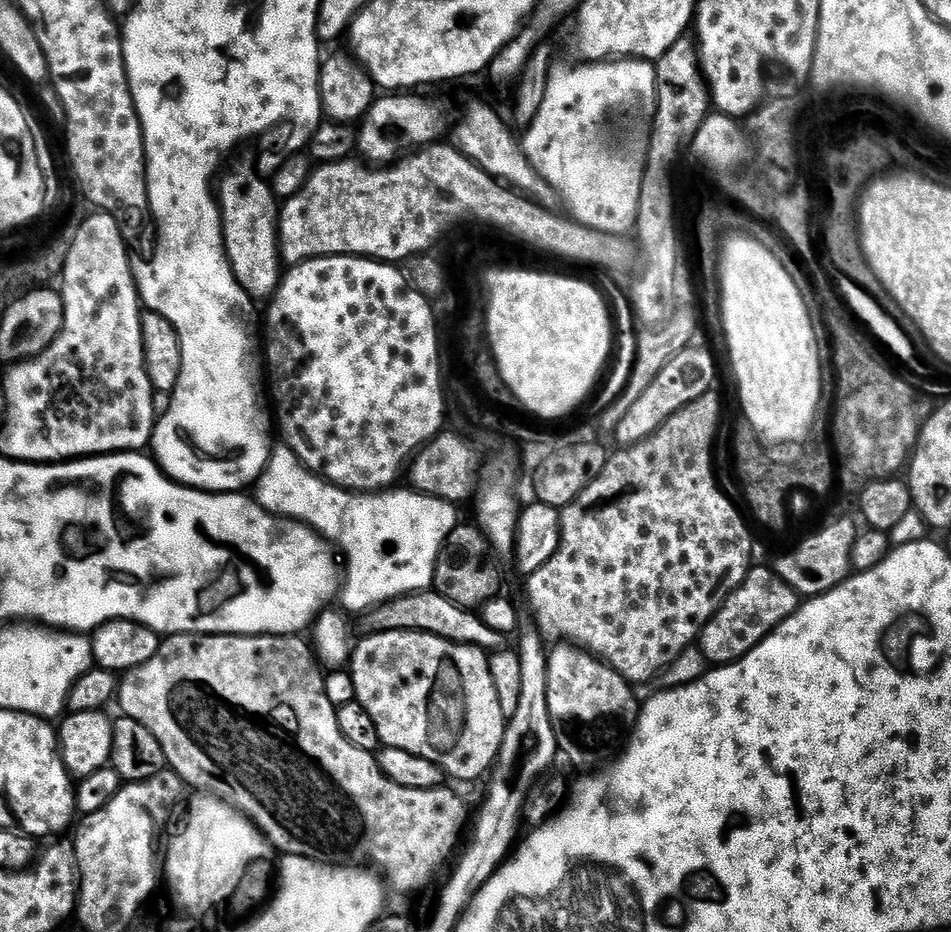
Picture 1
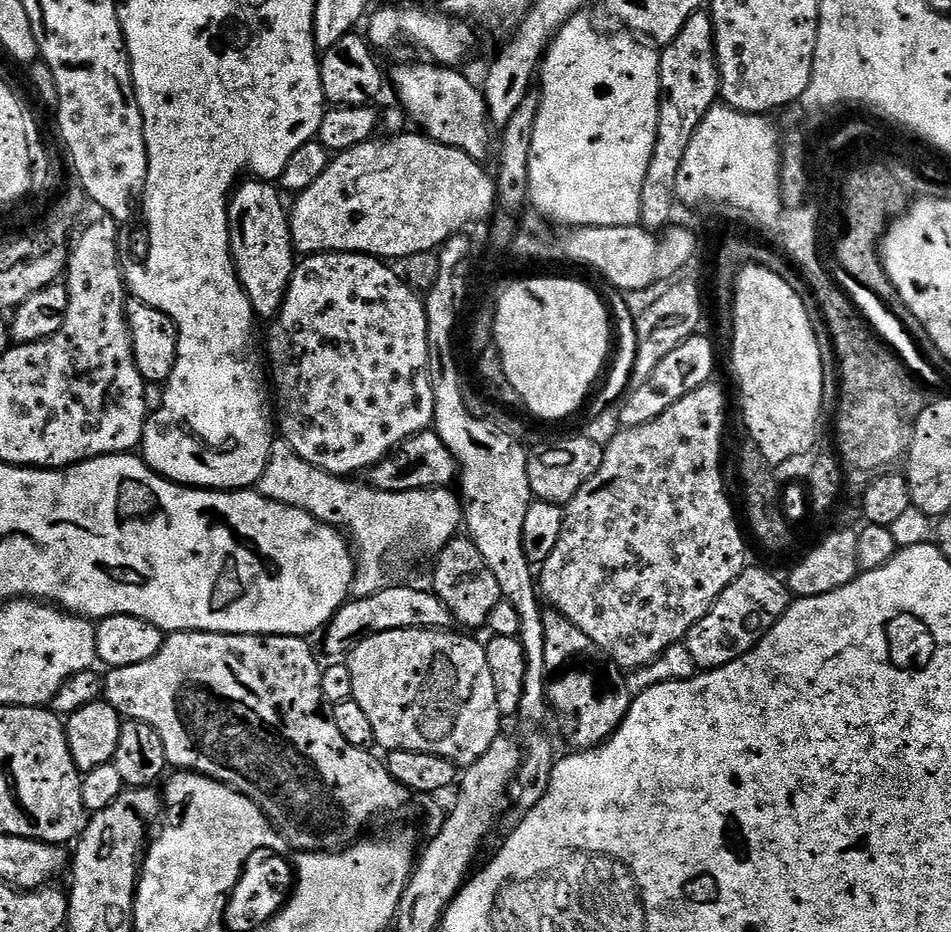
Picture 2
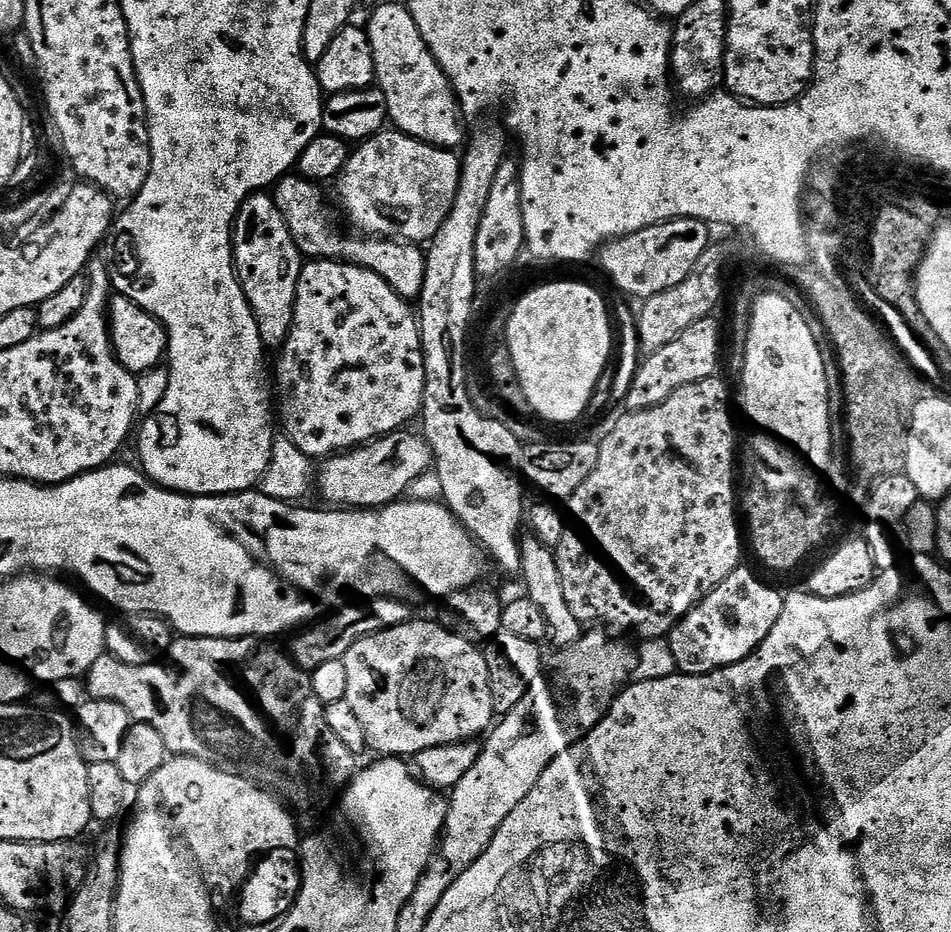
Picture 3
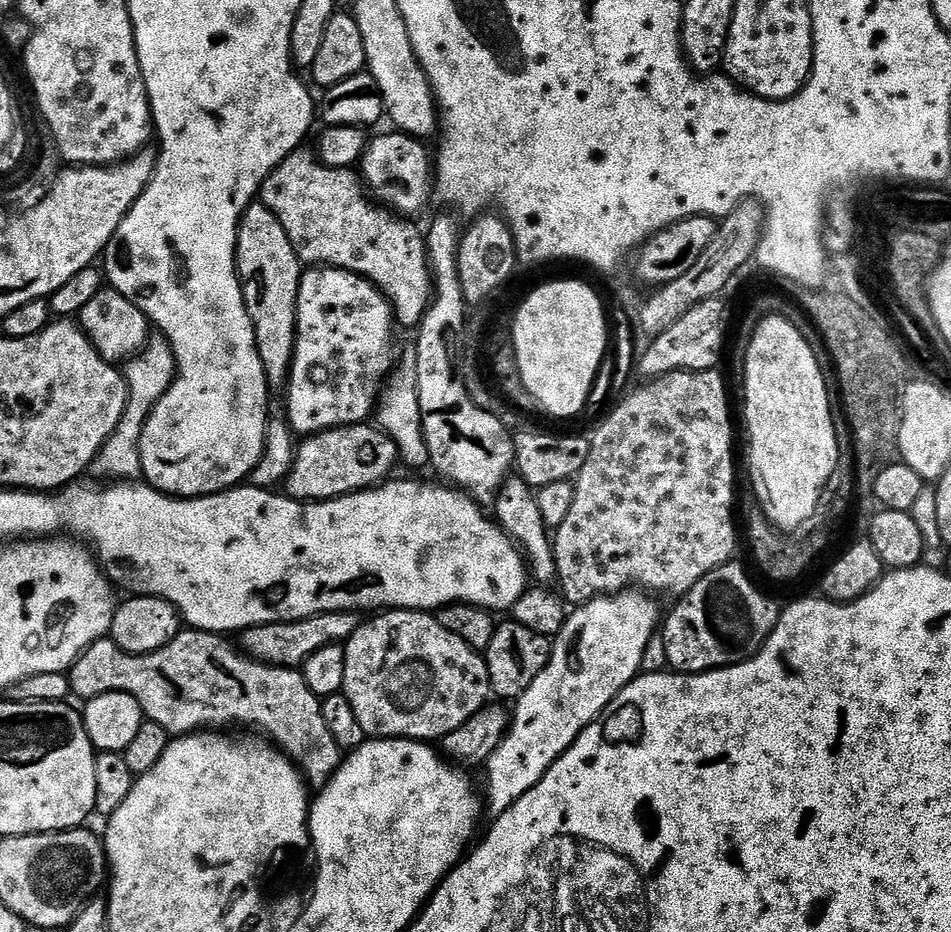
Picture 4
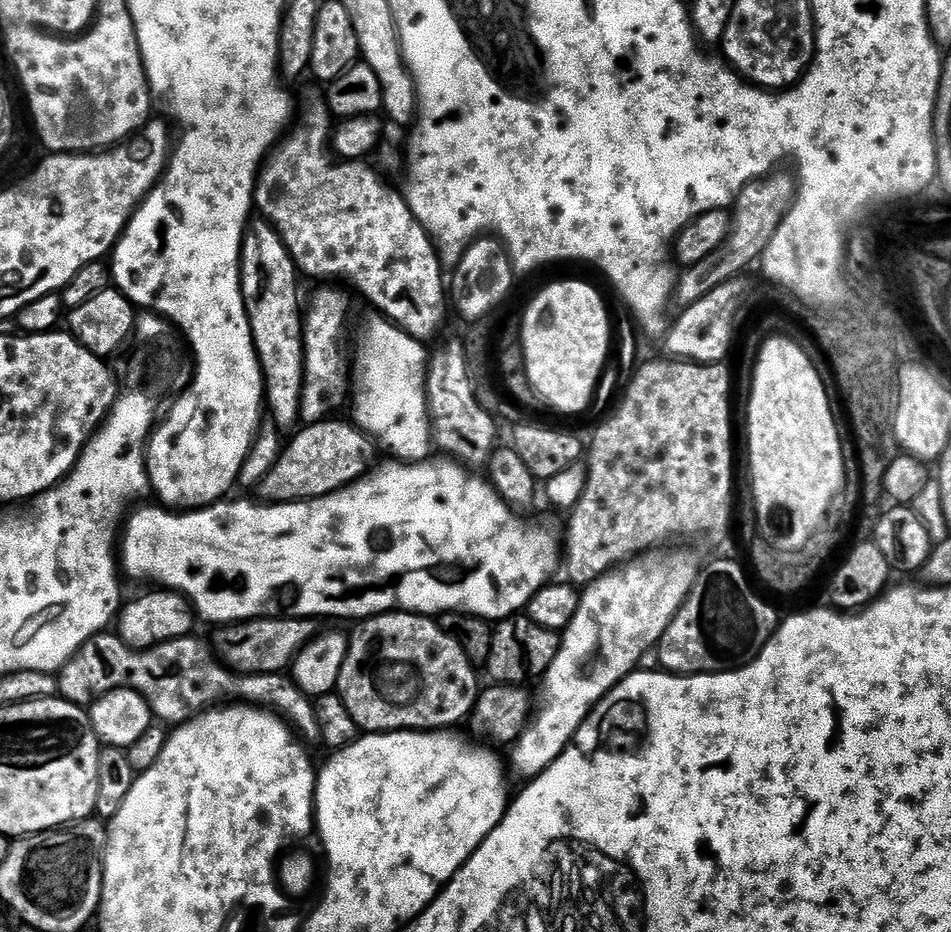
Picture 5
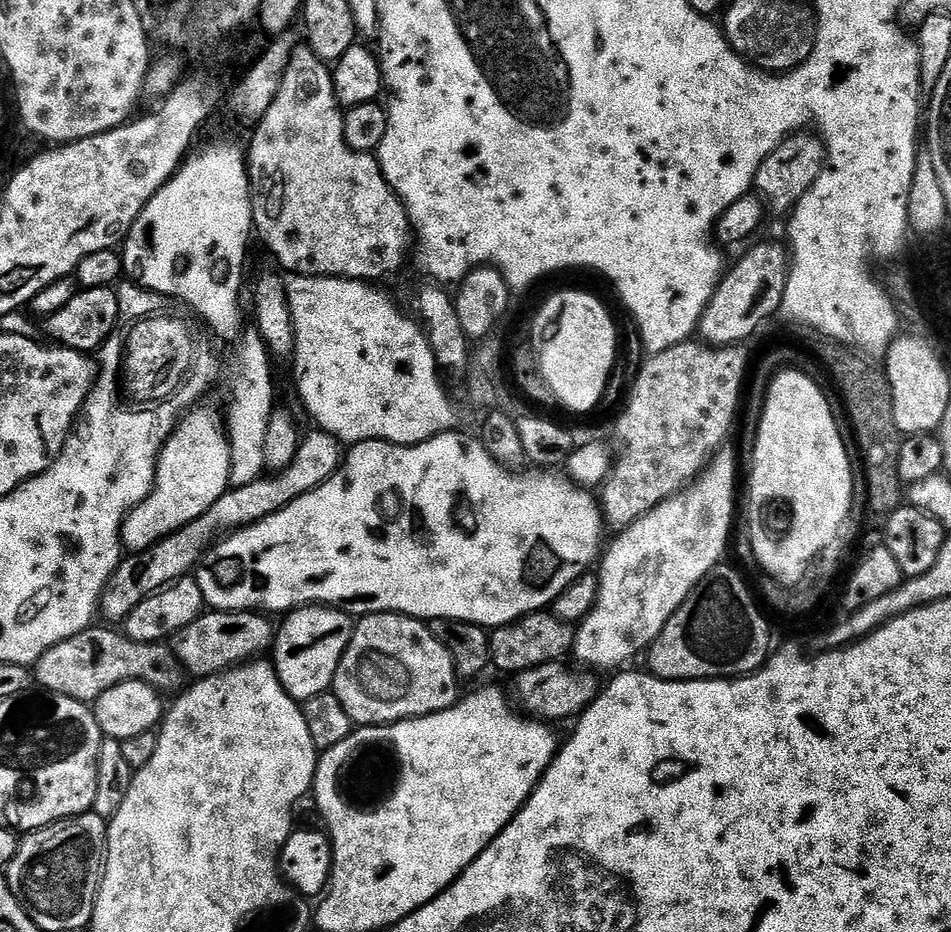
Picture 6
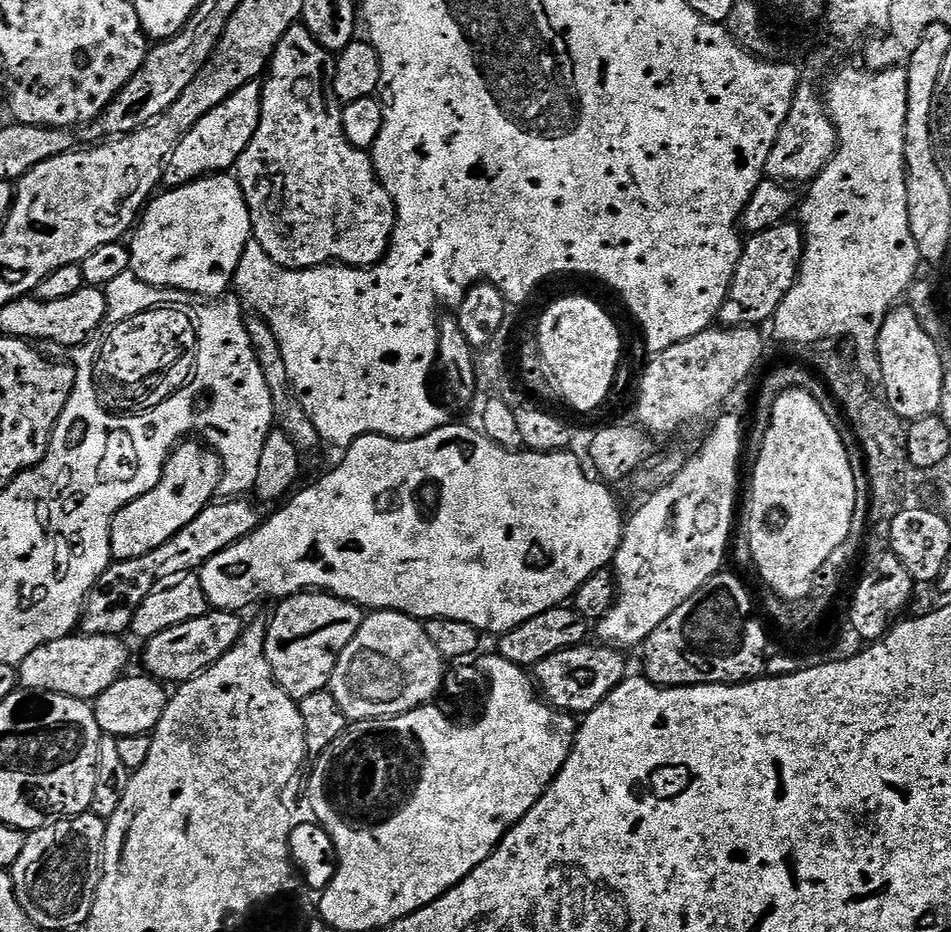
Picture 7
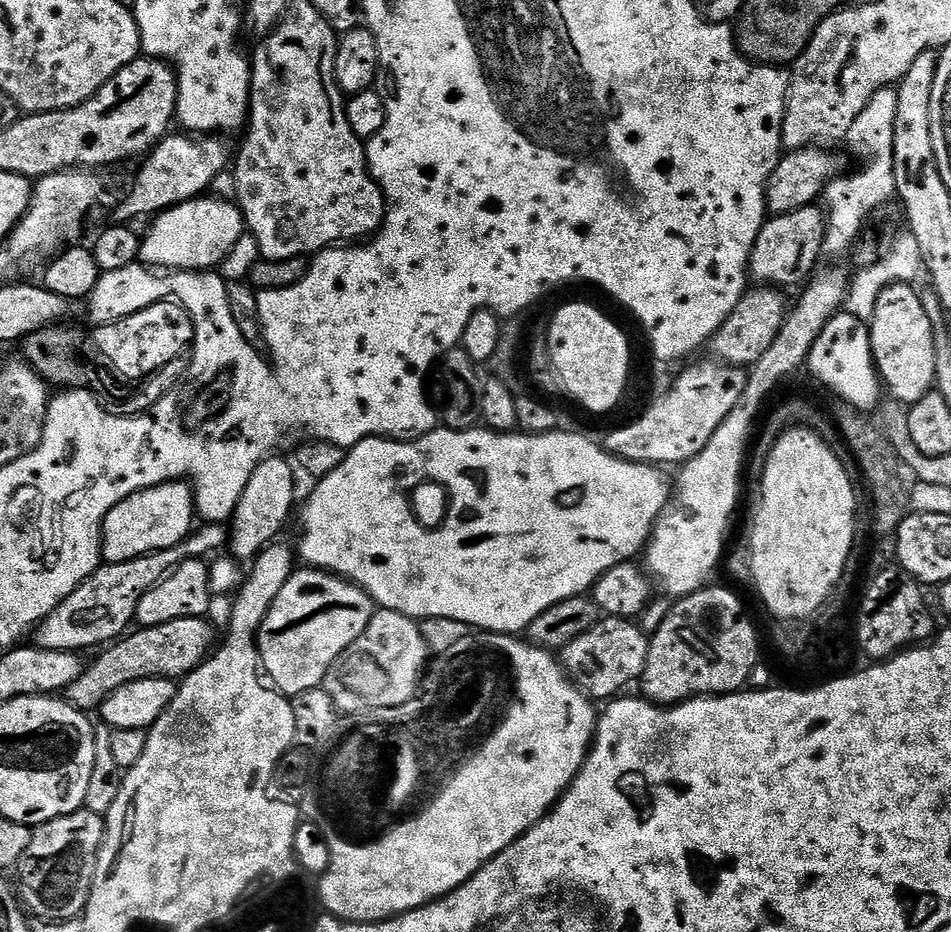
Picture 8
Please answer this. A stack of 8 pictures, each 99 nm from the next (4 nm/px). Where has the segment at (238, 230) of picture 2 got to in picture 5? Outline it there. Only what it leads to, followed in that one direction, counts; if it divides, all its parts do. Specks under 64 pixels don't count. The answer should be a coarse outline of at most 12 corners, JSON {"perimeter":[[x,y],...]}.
{"perimeter":[[267,220],[240,248],[240,289],[266,412],[301,423],[297,266]]}

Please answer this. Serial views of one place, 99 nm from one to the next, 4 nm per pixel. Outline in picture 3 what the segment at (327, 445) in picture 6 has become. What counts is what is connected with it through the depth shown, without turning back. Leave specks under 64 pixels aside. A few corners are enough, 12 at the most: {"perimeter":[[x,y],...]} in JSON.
{"perimeter":[[412,430],[319,461],[332,506],[383,508],[433,467]]}

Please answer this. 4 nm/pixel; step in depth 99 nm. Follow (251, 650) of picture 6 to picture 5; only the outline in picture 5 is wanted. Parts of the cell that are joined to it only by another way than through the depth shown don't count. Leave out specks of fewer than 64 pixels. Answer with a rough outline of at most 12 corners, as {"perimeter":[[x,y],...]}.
{"perimeter":[[312,618],[222,624],[211,651],[242,676],[280,674],[317,635]]}

